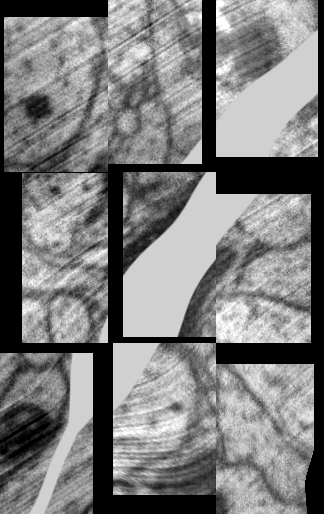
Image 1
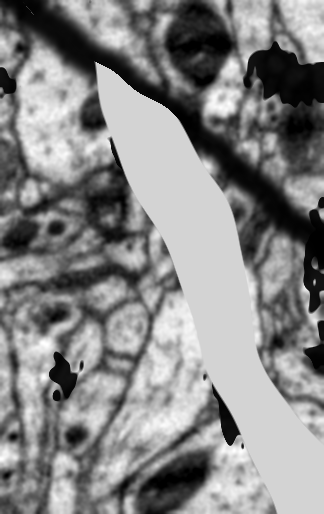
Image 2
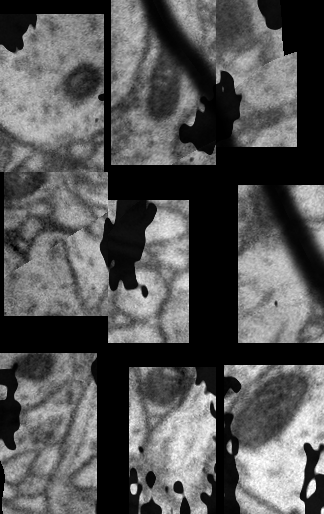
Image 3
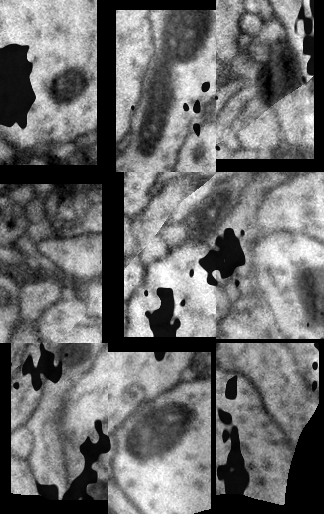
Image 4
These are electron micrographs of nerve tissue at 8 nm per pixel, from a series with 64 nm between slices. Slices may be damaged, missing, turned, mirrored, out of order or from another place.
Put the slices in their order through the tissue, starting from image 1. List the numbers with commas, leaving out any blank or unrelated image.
1, 3, 4, 2

